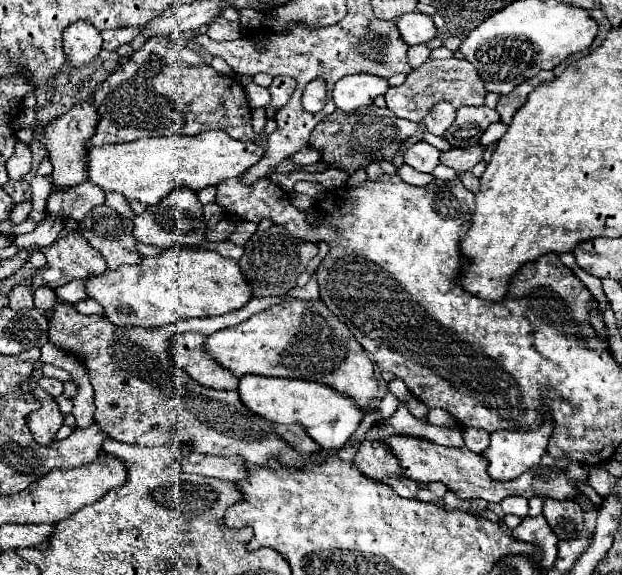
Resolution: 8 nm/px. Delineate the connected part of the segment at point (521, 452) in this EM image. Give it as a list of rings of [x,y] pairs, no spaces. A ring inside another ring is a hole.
[[[545,421],[537,431],[501,429],[491,435],[491,443],[483,457],[489,461],[489,475],[495,481],[509,481],[537,465],[547,453],[547,441],[553,431],[553,421]]]

